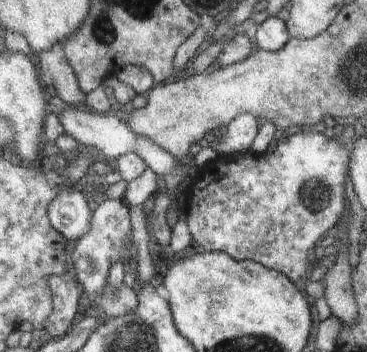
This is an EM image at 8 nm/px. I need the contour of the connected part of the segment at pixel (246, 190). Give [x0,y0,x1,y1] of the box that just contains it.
[186,129,351,292]

